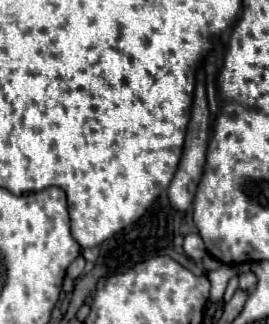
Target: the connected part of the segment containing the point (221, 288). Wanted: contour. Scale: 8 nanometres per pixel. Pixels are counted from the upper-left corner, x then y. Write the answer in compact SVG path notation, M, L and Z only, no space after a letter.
M221 265L220 268L208 273L208 279L211 284L209 301L216 303L223 298L229 280L237 273L234 265Z

